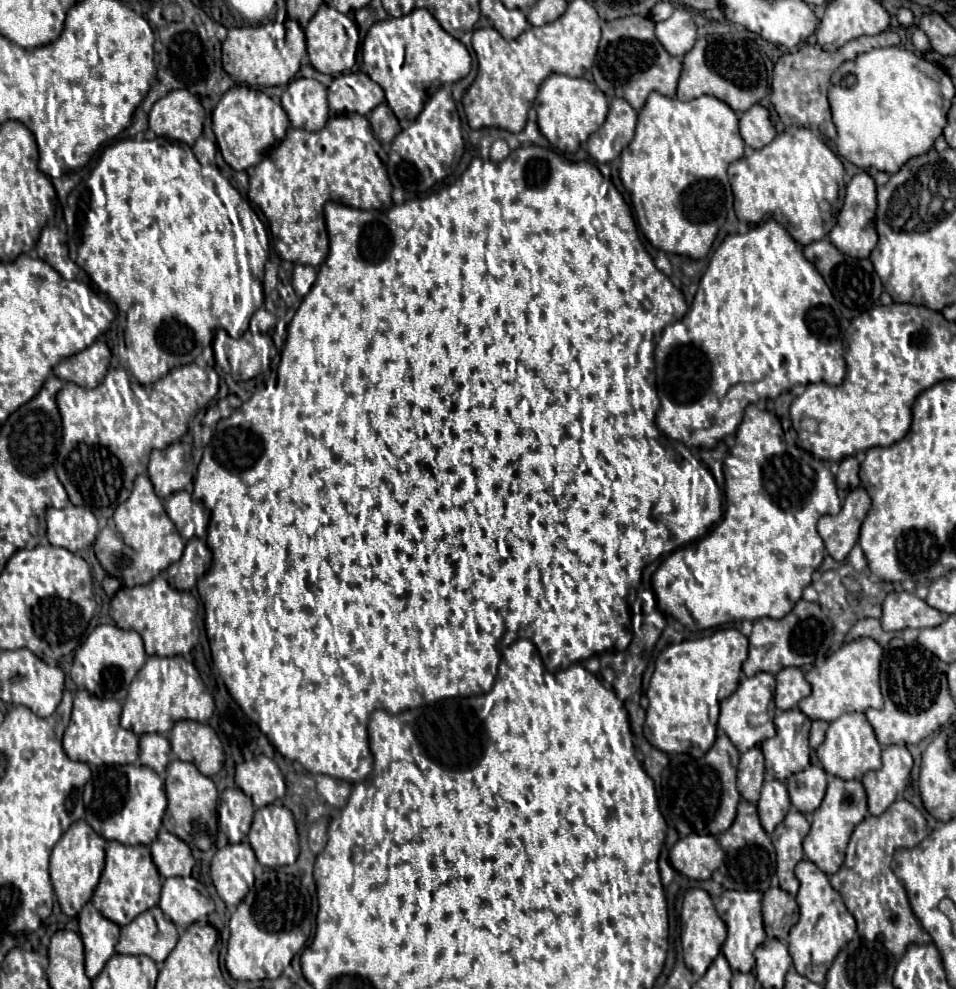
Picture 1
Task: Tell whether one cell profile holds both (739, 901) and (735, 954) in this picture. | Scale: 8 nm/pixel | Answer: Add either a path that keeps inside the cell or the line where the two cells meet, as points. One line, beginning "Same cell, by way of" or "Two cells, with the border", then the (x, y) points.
Same cell, by way of (739, 952)

